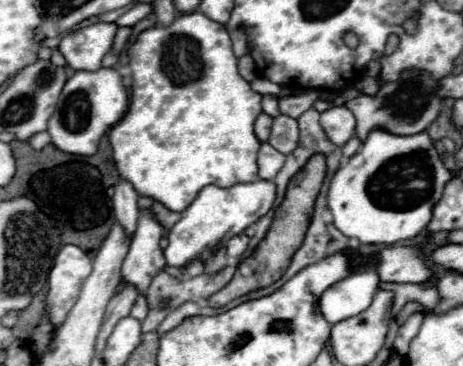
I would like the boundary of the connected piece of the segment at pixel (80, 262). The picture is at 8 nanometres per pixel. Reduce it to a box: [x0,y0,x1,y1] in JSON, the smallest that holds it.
[45,245,93,329]

